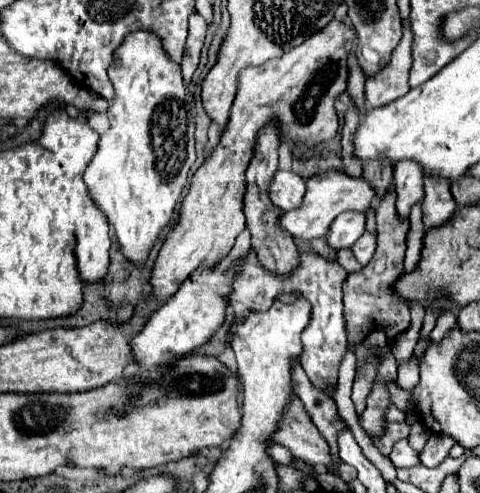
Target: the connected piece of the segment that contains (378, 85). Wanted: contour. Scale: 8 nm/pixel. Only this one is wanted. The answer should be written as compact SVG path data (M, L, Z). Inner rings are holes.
M403 20L403 38L391 54L391 60L373 76L367 78L365 96L371 106L381 106L401 98L409 90L409 68L411 68L411 20Z

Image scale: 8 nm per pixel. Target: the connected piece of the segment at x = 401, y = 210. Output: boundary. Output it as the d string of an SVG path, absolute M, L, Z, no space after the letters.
M401 162L395 168L395 188L397 188L397 214L401 220L409 220L411 206L423 198L423 176L417 164Z

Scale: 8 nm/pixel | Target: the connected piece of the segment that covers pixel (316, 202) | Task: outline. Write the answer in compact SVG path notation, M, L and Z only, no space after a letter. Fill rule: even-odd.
M325 172L319 176L311 176L307 180L307 192L303 196L303 202L299 208L291 212L283 212L279 218L279 226L289 232L293 238L301 238L305 242L313 238L325 238L329 232L331 222L341 214L341 212L365 212L371 206L373 200L373 188L365 178L351 178L343 172Z

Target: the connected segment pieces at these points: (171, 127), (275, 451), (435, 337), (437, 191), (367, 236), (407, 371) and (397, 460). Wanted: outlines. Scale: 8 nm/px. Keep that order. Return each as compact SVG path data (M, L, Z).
M129 34L125 38L125 44L121 44L121 48L117 50L113 68L109 68L109 78L117 94L117 98L109 102L107 110L111 128L101 136L97 154L85 170L83 180L87 184L89 198L115 228L121 254L129 262L143 268L161 230L171 222L181 192L187 186L187 174L191 164L195 162L195 124L191 116L191 104L187 100L187 88L181 76L181 66L173 64L165 56L161 42L153 34Z
M271 442L267 446L267 453L273 456L273 460L277 460L277 464L283 464L283 466L293 466L293 462L295 462L295 456L289 452L289 448L285 448L281 444Z
M453 312L441 314L441 316L437 318L437 324L435 324L433 332L431 332L431 344L439 344L455 326L457 326L457 318L455 318Z
M425 180L423 198L423 224L425 228L435 228L447 224L457 212L457 204L451 196L449 184L445 180Z
M365 230L365 234L353 244L351 250L353 250L355 258L361 262L361 266L365 266L371 260L375 248L377 248L377 234L371 234Z
M411 358L405 366L399 368L397 384L405 392L413 392L415 390L415 386L419 384L419 366L417 366L417 360L415 358Z
M403 439L395 444L395 450L392 450L389 459L395 467L409 468L420 464L418 455L419 453L409 446L407 439Z

